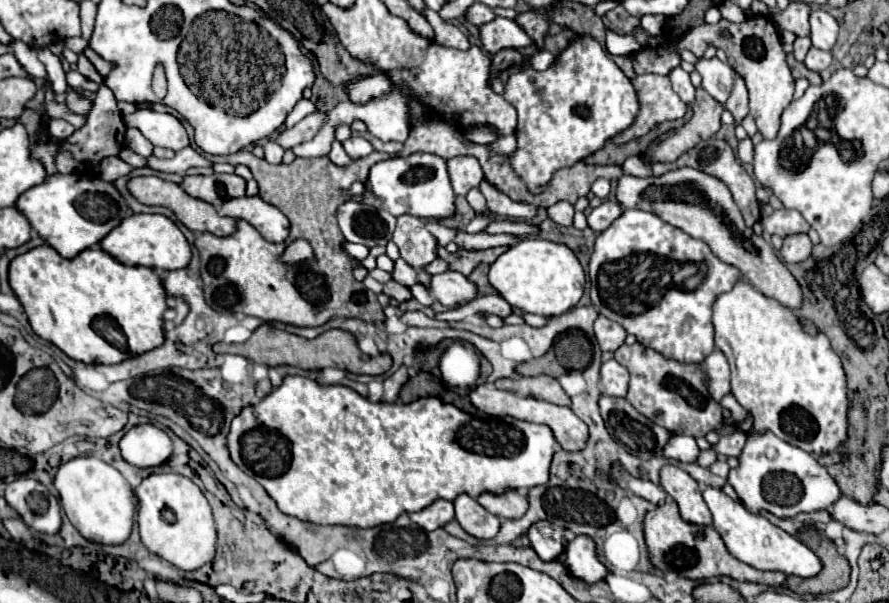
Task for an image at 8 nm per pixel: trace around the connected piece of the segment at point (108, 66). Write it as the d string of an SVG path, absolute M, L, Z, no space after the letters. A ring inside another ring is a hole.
M85 48L85 56L89 58L89 61L93 66L95 66L95 70L97 70L101 76L107 76L109 71L113 68L113 64L111 62L103 60L101 56L97 56L91 48Z

